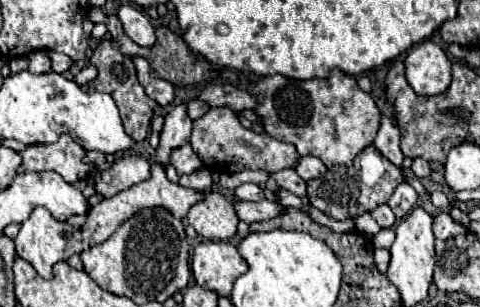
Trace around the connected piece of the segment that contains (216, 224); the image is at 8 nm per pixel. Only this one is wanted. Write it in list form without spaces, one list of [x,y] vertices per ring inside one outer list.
[[[208,191],[202,201],[190,207],[186,221],[196,229],[198,235],[220,241],[230,239],[236,233],[238,215],[232,201],[220,191]]]

